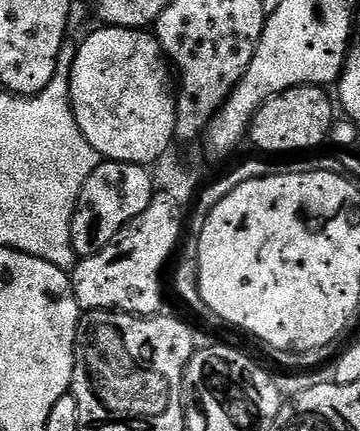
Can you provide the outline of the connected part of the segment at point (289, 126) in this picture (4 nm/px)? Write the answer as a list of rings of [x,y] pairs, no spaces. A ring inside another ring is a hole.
[[[297,85],[295,89],[284,91],[268,99],[256,111],[250,124],[248,141],[255,145],[255,150],[266,155],[281,155],[299,151],[314,151],[321,141],[330,136],[330,126],[336,120],[336,105],[325,88],[321,85]]]

